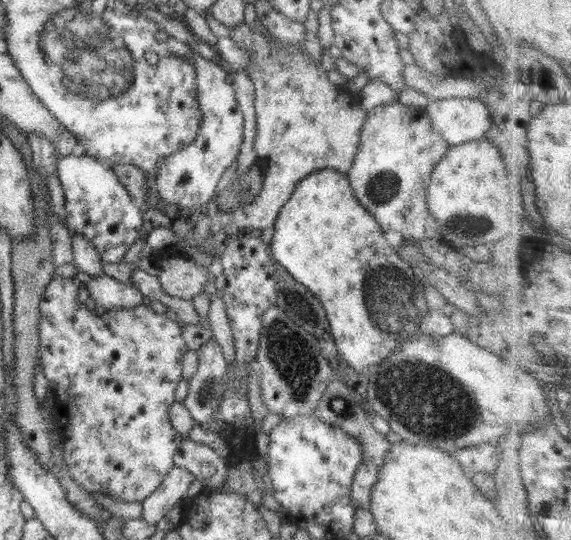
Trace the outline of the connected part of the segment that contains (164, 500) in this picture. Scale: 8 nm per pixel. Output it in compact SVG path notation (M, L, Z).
M175 465L165 475L162 483L156 491L153 491L146 500L142 501L141 519L148 524L158 524L158 522L170 514L172 507L176 506L178 501L183 500L182 497L186 493L190 482L194 482L195 477L182 467Z

